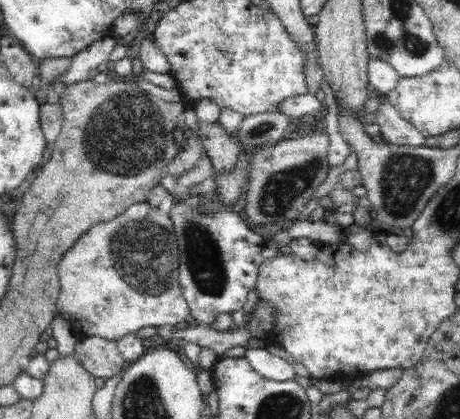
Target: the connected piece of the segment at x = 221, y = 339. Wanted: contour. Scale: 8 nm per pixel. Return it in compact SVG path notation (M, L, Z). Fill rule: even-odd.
M163 326L163 328L157 328L159 330L159 336L161 338L185 338L187 342L195 342L199 344L201 348L209 348L215 352L215 356L223 356L229 348L235 348L235 346L241 346L245 350L249 350L249 340L253 336L249 336L247 330L241 330L241 328L233 328L233 330L227 330L227 332L219 332L219 330L211 330L207 326L197 326L197 328L185 328L181 330L179 334L173 334L169 326Z

